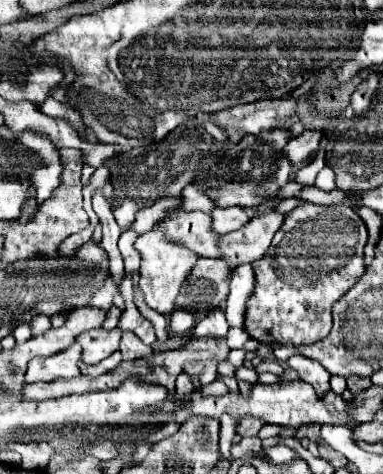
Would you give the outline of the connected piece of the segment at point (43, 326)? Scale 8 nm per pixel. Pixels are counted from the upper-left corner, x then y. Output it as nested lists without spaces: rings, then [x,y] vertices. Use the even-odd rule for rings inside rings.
[[[36,315],[32,321],[30,321],[30,329],[33,335],[40,335],[44,331],[50,329],[50,317],[46,315]]]

